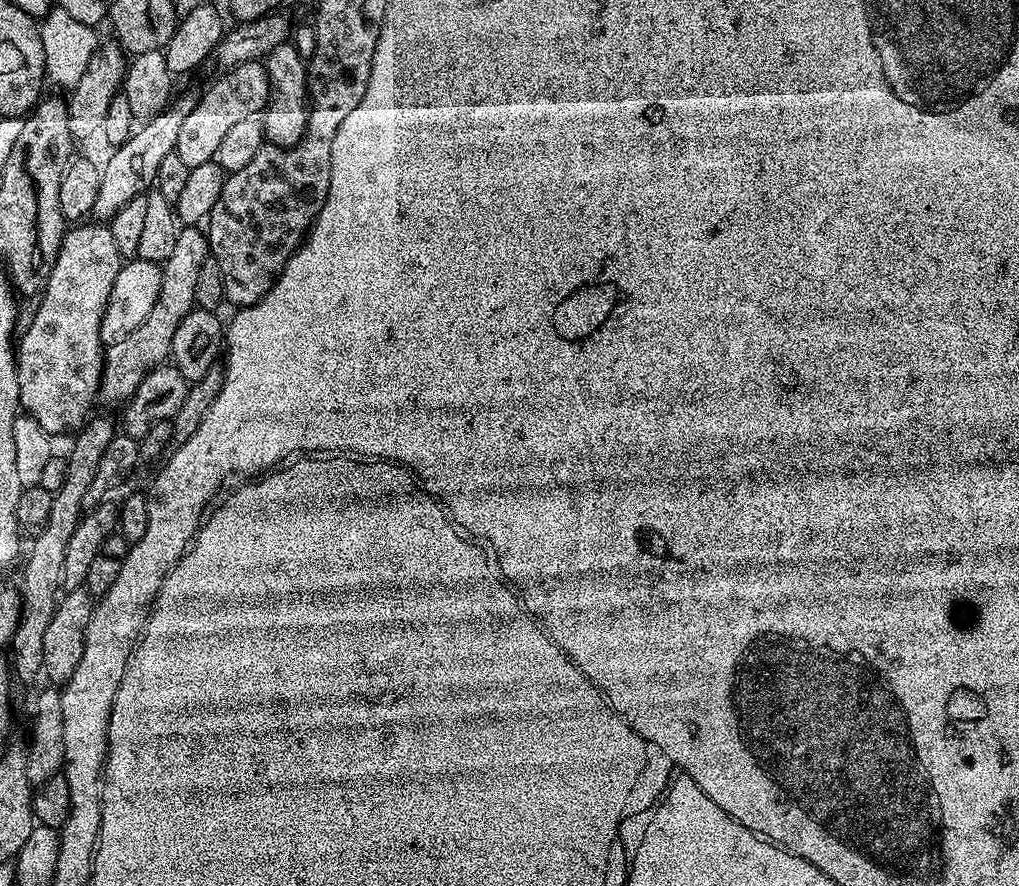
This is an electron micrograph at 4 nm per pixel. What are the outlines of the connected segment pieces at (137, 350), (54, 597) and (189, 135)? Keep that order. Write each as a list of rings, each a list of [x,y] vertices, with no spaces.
[[[184,226],[179,229],[180,237],[174,242],[170,258],[166,258],[161,267],[162,290],[158,290],[158,302],[150,310],[150,315],[142,321],[138,330],[132,331],[122,342],[107,345],[104,350],[104,369],[100,379],[99,403],[123,405],[131,400],[138,390],[142,378],[160,367],[172,355],[174,334],[182,318],[196,307],[196,287],[198,274],[202,266],[210,259],[207,235],[199,227]]]
[[[89,419],[75,433],[76,441],[72,444],[72,449],[66,452],[68,465],[66,466],[66,482],[62,482],[62,486],[58,486],[58,490],[52,493],[53,505],[50,506],[50,516],[42,526],[39,533],[31,537],[32,549],[27,549],[26,555],[23,557],[24,577],[18,583],[18,591],[20,594],[20,621],[12,635],[10,645],[10,667],[12,675],[17,681],[20,680],[24,684],[28,684],[37,675],[41,675],[44,663],[42,662],[42,641],[46,635],[46,626],[50,626],[50,618],[54,614],[56,605],[62,595],[62,566],[66,562],[66,542],[70,542],[70,534],[74,534],[74,530],[80,517],[86,508],[86,490],[90,490],[90,482],[94,479],[94,474],[98,470],[98,462],[102,462],[102,454],[106,454],[106,446],[110,446],[113,436],[117,435],[118,428],[111,424],[108,420]]]
[[[259,59],[227,69],[221,80],[216,80],[196,101],[194,110],[190,110],[186,122],[182,122],[182,130],[178,130],[176,153],[188,168],[197,168],[203,164],[213,163],[216,151],[222,138],[242,118],[257,115],[268,102],[268,73]]]

